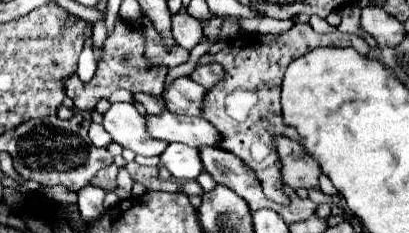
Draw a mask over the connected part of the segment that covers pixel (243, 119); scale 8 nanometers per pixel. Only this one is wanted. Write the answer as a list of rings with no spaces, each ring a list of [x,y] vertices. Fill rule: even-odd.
[[[296,23],[290,31],[282,35],[250,35],[244,33],[238,39],[226,43],[226,47],[215,55],[204,55],[198,64],[218,63],[226,69],[226,77],[206,93],[204,97],[204,117],[222,133],[220,149],[238,155],[258,177],[268,199],[286,205],[290,197],[282,189],[280,181],[280,157],[274,147],[274,139],[278,135],[286,135],[294,141],[300,141],[300,135],[294,127],[284,125],[282,109],[280,109],[280,85],[286,67],[304,53],[316,47],[354,47],[362,55],[368,55],[370,47],[362,35],[352,33],[328,33],[318,35],[310,25]]]

